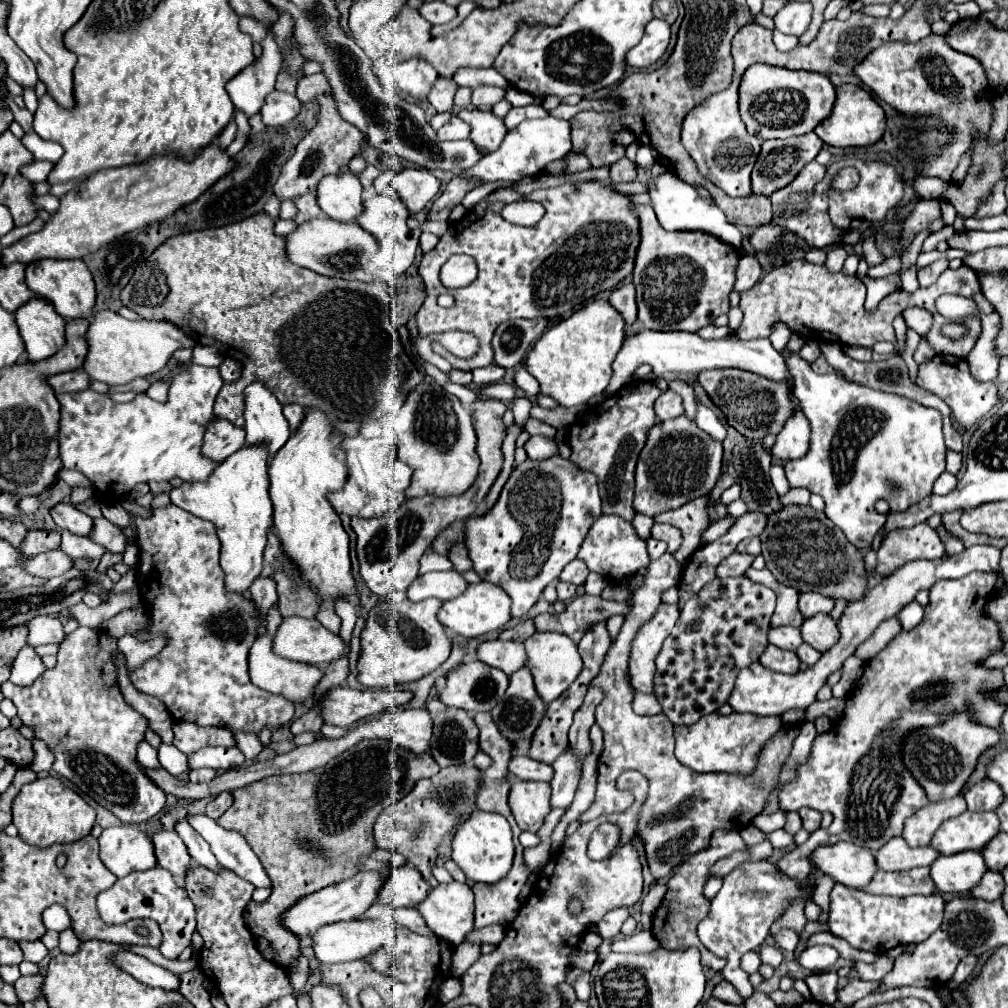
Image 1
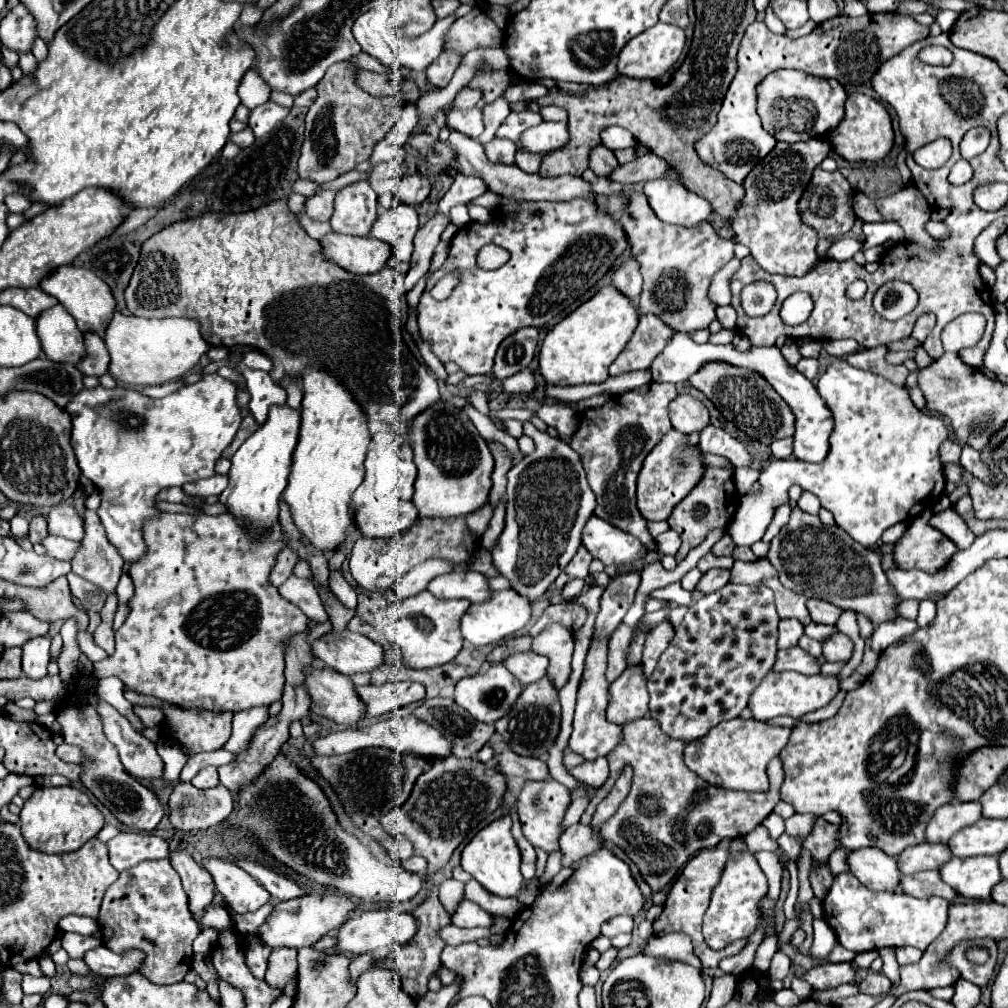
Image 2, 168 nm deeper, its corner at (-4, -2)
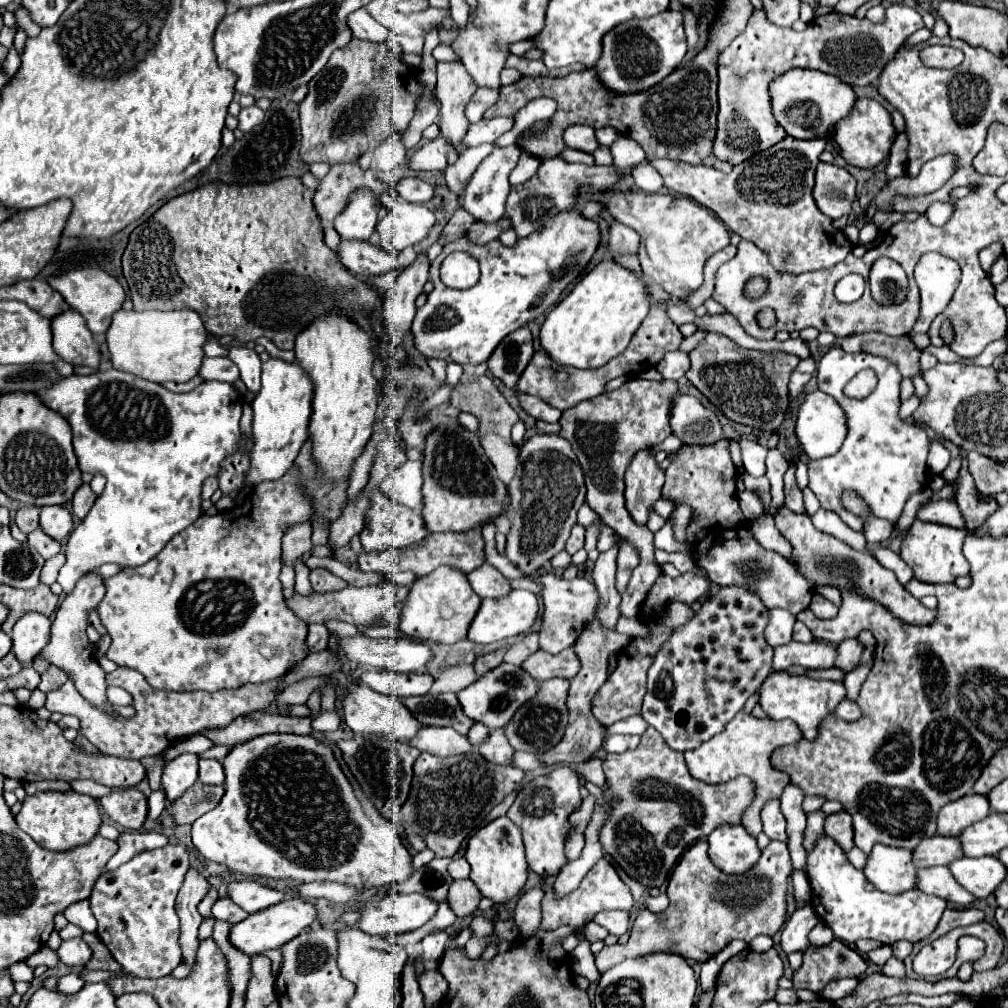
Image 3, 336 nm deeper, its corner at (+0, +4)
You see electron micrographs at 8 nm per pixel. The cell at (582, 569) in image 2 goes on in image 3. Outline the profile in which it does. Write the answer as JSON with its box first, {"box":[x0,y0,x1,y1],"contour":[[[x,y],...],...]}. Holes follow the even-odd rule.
{"box":[566,524,584,554],"contour":[[[576,524],[574,528],[572,528],[572,532],[570,532],[570,538],[566,540],[566,550],[568,550],[568,554],[574,554],[576,550],[580,550],[582,546],[584,546],[584,528],[580,526],[580,524]]]}

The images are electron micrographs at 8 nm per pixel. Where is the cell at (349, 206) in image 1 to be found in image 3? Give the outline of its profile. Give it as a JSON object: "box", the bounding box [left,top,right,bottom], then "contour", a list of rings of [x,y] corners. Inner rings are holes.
{"box":[334,192,378,240],"contour":[[[356,192],[348,208],[334,220],[336,232],[342,240],[368,240],[378,222],[378,200],[372,192]]]}

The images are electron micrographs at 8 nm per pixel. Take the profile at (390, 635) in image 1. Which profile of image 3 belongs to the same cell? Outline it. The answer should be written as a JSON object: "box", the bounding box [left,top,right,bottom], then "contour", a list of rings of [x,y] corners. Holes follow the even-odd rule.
{"box":[398,566,482,644],"contour":[[[440,566],[432,574],[414,582],[404,602],[398,628],[410,638],[418,638],[422,642],[454,644],[466,638],[470,622],[476,616],[480,604],[482,604],[482,598],[472,590],[462,570],[452,566]]]}

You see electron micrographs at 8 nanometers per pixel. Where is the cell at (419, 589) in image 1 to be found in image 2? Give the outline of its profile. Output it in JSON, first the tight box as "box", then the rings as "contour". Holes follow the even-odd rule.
{"box":[428,570,490,602],"contour":[[[454,570],[450,574],[436,576],[428,584],[428,592],[442,600],[464,598],[468,602],[484,602],[488,600],[490,588],[488,588],[488,578],[484,574],[470,572],[470,570],[466,572]]]}

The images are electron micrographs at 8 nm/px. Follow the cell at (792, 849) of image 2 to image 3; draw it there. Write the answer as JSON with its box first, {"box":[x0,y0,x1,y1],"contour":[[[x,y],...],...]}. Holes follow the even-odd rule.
{"box":[596,840,794,972],"contour":[[[698,840],[690,850],[684,852],[678,866],[672,872],[672,878],[668,882],[668,898],[670,906],[654,914],[650,910],[640,910],[640,914],[634,920],[630,940],[626,946],[604,946],[600,954],[596,954],[596,968],[600,972],[606,972],[614,964],[632,958],[632,956],[644,956],[654,952],[676,952],[688,960],[694,962],[706,962],[710,956],[714,956],[718,950],[722,950],[728,942],[740,938],[740,940],[754,940],[758,934],[774,936],[782,924],[786,922],[786,894],[788,894],[788,878],[792,876],[794,866],[790,860],[788,846],[784,842],[770,842],[764,850],[760,860],[754,864],[752,870],[746,874],[730,876],[720,872],[710,860],[708,860],[708,844],[706,840]]]}

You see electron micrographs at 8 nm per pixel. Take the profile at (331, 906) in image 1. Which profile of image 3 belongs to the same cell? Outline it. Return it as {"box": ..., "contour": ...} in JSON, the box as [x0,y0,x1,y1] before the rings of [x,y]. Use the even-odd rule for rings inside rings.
{"box":[228,898,316,956],"contour":[[[286,898],[280,904],[274,904],[272,908],[260,910],[256,914],[250,914],[246,920],[234,924],[230,928],[228,940],[234,948],[238,948],[240,952],[248,954],[248,956],[258,956],[264,954],[266,950],[274,950],[274,948],[282,948],[288,940],[296,938],[306,926],[310,926],[316,920],[316,910],[312,904],[302,902],[298,898]]]}

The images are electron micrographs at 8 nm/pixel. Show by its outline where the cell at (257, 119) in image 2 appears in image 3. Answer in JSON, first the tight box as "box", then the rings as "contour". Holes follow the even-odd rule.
{"box":[238,106,264,132],"contour":[[[248,106],[248,108],[242,108],[238,114],[238,128],[242,132],[250,132],[262,120],[264,120],[264,112],[258,106]]]}

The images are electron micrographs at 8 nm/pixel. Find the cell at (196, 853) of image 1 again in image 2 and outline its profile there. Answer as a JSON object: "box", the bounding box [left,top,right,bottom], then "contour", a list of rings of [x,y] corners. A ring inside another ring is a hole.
{"box":[202,858,270,912],"contour":[[[204,858],[202,866],[212,874],[216,890],[226,898],[234,912],[254,912],[270,900],[270,894],[242,868],[220,858]]]}

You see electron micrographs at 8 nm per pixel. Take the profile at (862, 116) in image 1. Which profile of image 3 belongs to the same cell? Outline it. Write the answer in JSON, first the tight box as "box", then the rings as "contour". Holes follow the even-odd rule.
{"box":[834,98,896,168],"contour":[[[860,98],[856,100],[856,108],[836,124],[834,130],[834,140],[838,144],[840,156],[846,160],[846,164],[856,166],[856,168],[874,168],[882,160],[888,158],[890,146],[894,144],[896,138],[896,128],[892,124],[890,112],[876,100],[870,98]]]}

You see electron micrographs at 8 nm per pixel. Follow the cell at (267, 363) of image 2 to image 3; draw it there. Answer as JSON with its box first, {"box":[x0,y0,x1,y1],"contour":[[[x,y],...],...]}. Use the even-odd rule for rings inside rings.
{"box":[246,358,314,486],"contour":[[[270,358],[262,364],[262,388],[252,402],[254,408],[254,450],[250,454],[250,470],[246,482],[256,486],[264,480],[278,480],[294,464],[298,450],[308,438],[308,422],[312,416],[314,384],[298,360],[286,362]]]}

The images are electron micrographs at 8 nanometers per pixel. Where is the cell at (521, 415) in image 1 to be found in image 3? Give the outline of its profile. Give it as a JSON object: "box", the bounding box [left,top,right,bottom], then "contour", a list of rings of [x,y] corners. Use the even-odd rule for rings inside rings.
{"box":[506,434,586,576],"contour":[[[536,434],[528,438],[520,448],[518,460],[518,472],[508,484],[510,504],[516,506],[516,516],[506,542],[506,558],[532,576],[546,560],[564,550],[568,532],[576,524],[576,512],[584,504],[586,486],[578,458],[570,442],[562,436]]]}

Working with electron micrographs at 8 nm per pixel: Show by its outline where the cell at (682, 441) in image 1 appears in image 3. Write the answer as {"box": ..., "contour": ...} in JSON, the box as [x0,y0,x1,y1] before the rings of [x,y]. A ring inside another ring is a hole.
{"box":[624,450,664,524],"contour":[[[640,450],[630,462],[624,482],[626,510],[636,524],[646,524],[650,506],[660,498],[660,490],[664,486],[664,472],[658,468],[658,462],[648,456],[646,450]]]}

